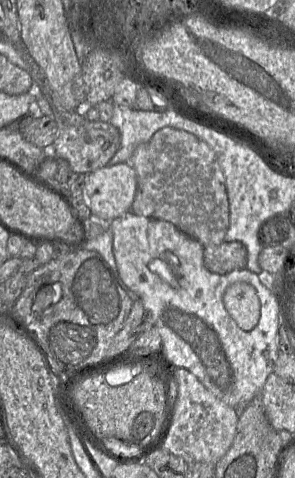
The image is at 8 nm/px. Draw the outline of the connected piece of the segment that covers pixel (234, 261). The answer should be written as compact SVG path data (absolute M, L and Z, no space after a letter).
M223 241L219 245L204 246L203 261L209 271L226 274L246 268L247 250L242 242Z

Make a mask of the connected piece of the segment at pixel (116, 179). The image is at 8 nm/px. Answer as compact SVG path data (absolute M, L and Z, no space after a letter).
M120 163L97 169L89 174L80 174L84 176L84 196L87 206L91 213L106 221L112 221L131 211L131 206L136 196L138 183L134 168L130 164Z

